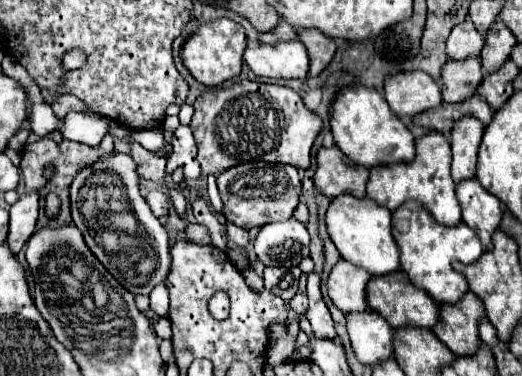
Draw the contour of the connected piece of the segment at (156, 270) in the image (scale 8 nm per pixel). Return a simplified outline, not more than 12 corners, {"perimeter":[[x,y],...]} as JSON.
{"perimeter":[[129,154],[83,168],[73,224],[131,294],[169,272],[169,236]]}

